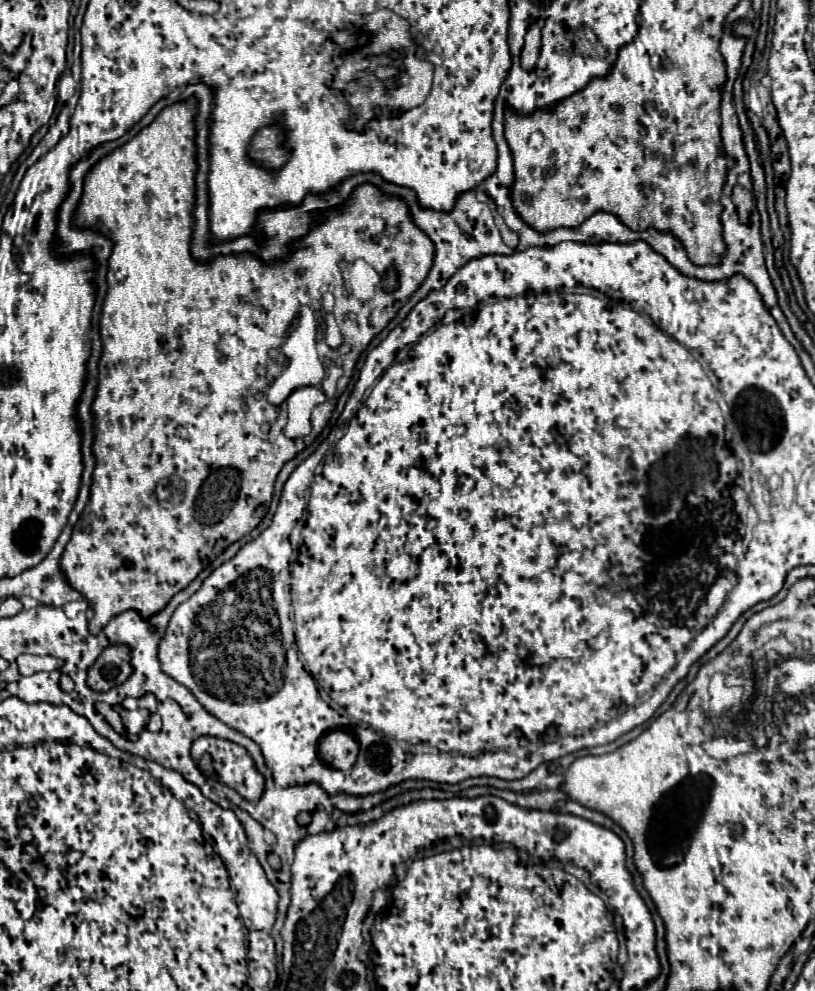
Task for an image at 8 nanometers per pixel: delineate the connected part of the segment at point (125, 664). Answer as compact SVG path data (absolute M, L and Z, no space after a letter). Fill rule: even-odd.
M108 646L88 670L88 688L108 692L110 688L126 682L130 674L130 650L126 646Z

